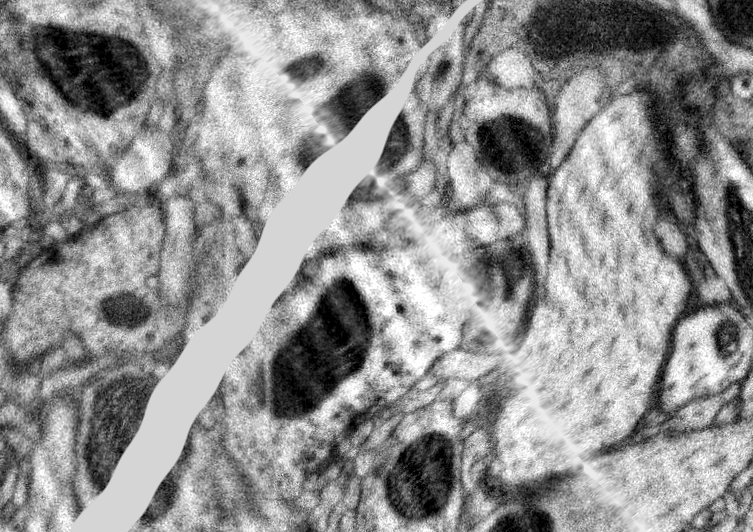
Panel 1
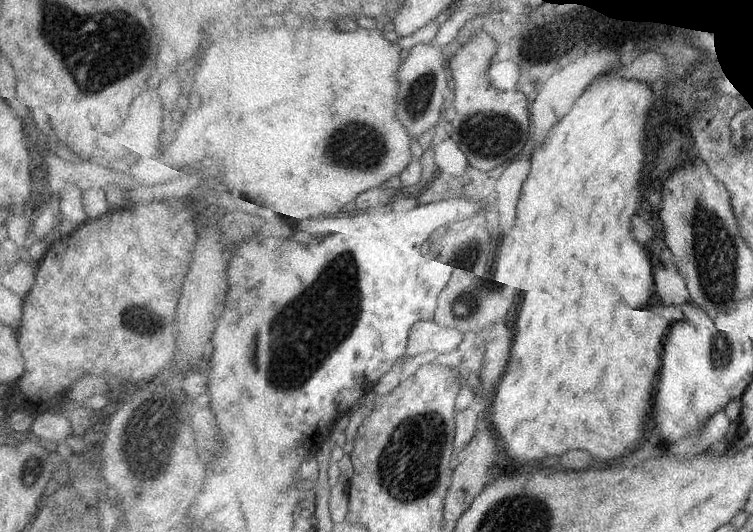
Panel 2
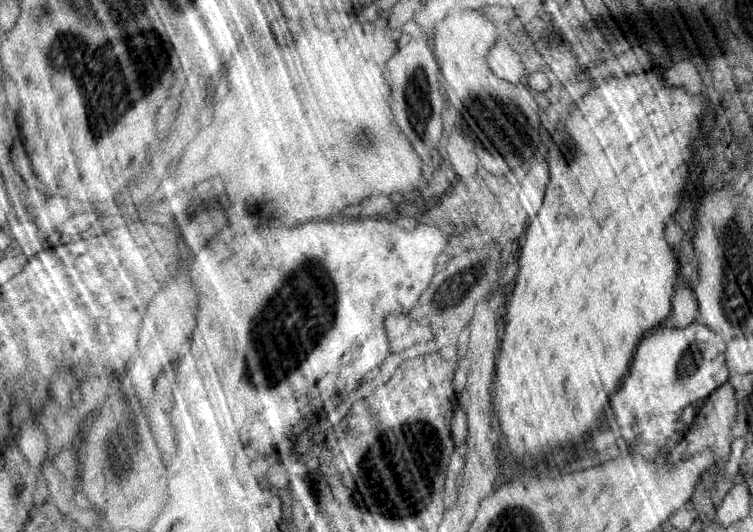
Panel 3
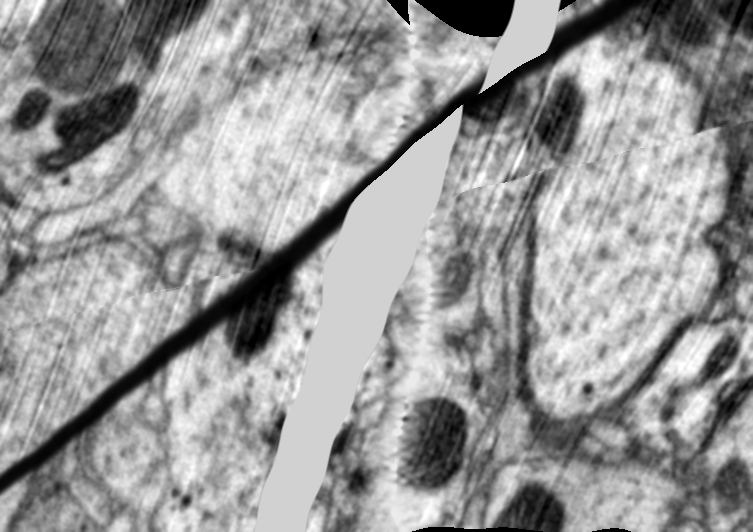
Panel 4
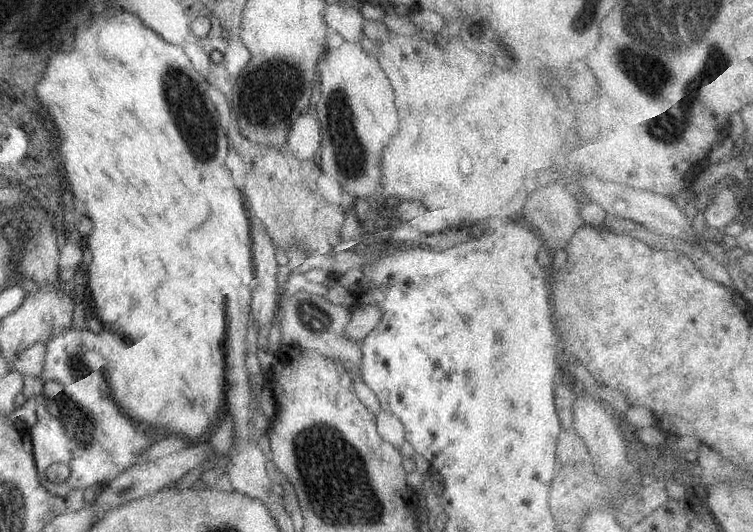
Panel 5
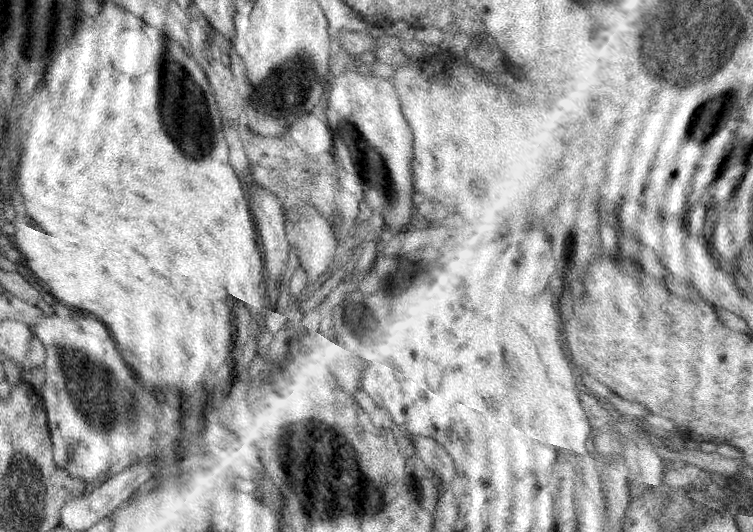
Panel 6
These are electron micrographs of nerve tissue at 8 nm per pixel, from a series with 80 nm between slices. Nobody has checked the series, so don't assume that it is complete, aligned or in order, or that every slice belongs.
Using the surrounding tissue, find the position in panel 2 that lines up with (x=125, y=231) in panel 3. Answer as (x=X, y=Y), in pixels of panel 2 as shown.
(x=147, y=219)

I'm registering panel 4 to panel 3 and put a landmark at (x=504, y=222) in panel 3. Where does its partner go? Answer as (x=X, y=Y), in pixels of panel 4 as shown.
(x=510, y=190)

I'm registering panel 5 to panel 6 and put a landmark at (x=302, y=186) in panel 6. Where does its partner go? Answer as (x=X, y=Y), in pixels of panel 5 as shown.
(x=287, y=198)

